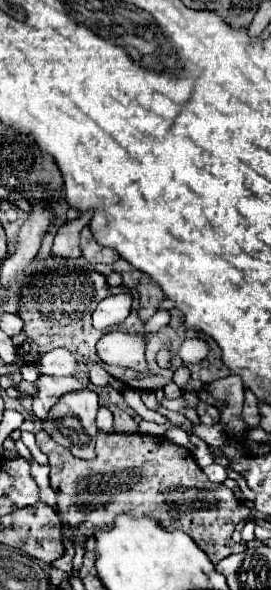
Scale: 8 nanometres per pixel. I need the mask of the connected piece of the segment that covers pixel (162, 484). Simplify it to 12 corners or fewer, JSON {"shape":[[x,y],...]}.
{"shape":[[40,419],[68,530],[180,528],[218,564],[250,508],[164,436],[98,432],[90,462]]}

